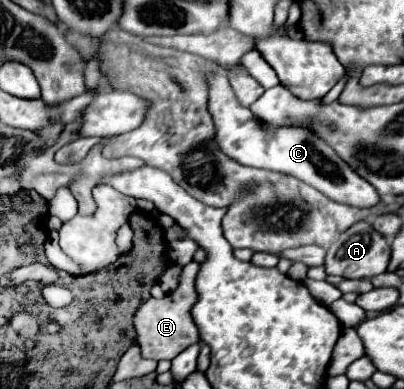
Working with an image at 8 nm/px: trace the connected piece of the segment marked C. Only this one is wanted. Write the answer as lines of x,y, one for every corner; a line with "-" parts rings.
225,74
211,76
209,90
209,112
217,122
217,144
221,146
221,150
225,150
225,154
237,158
237,162
253,168
291,174
341,204
367,208
379,202
377,190
373,190
373,186
369,186
369,182
365,182
361,176
353,174
353,170
349,170
349,166
345,166
345,162
337,158
337,154
333,154
329,146
325,146
325,142
313,136
313,132
299,128
275,130
273,126
265,126
263,122
259,122
249,108
239,104

